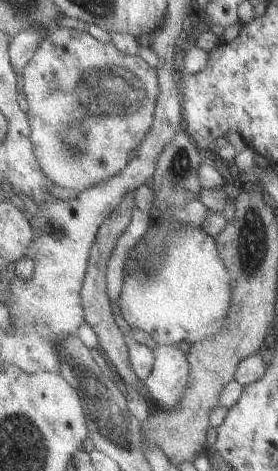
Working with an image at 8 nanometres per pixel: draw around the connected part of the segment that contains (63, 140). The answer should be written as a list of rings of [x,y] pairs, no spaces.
[[[73,28],[52,31],[24,69],[23,81],[38,161],[54,183],[77,193],[96,187],[125,169],[130,153],[152,129],[160,97],[157,69],[141,56],[118,51],[112,42],[104,43],[87,31]]]

